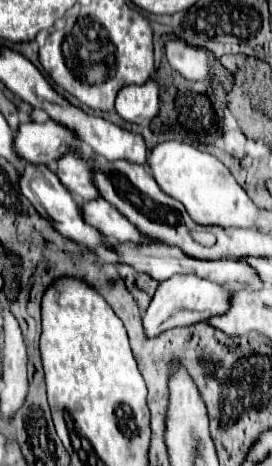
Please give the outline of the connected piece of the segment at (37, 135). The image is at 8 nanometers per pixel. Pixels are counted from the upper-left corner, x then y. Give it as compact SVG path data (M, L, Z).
M56 120L44 124L24 122L16 132L16 150L30 164L44 164L56 171L56 162L78 146L74 132Z

